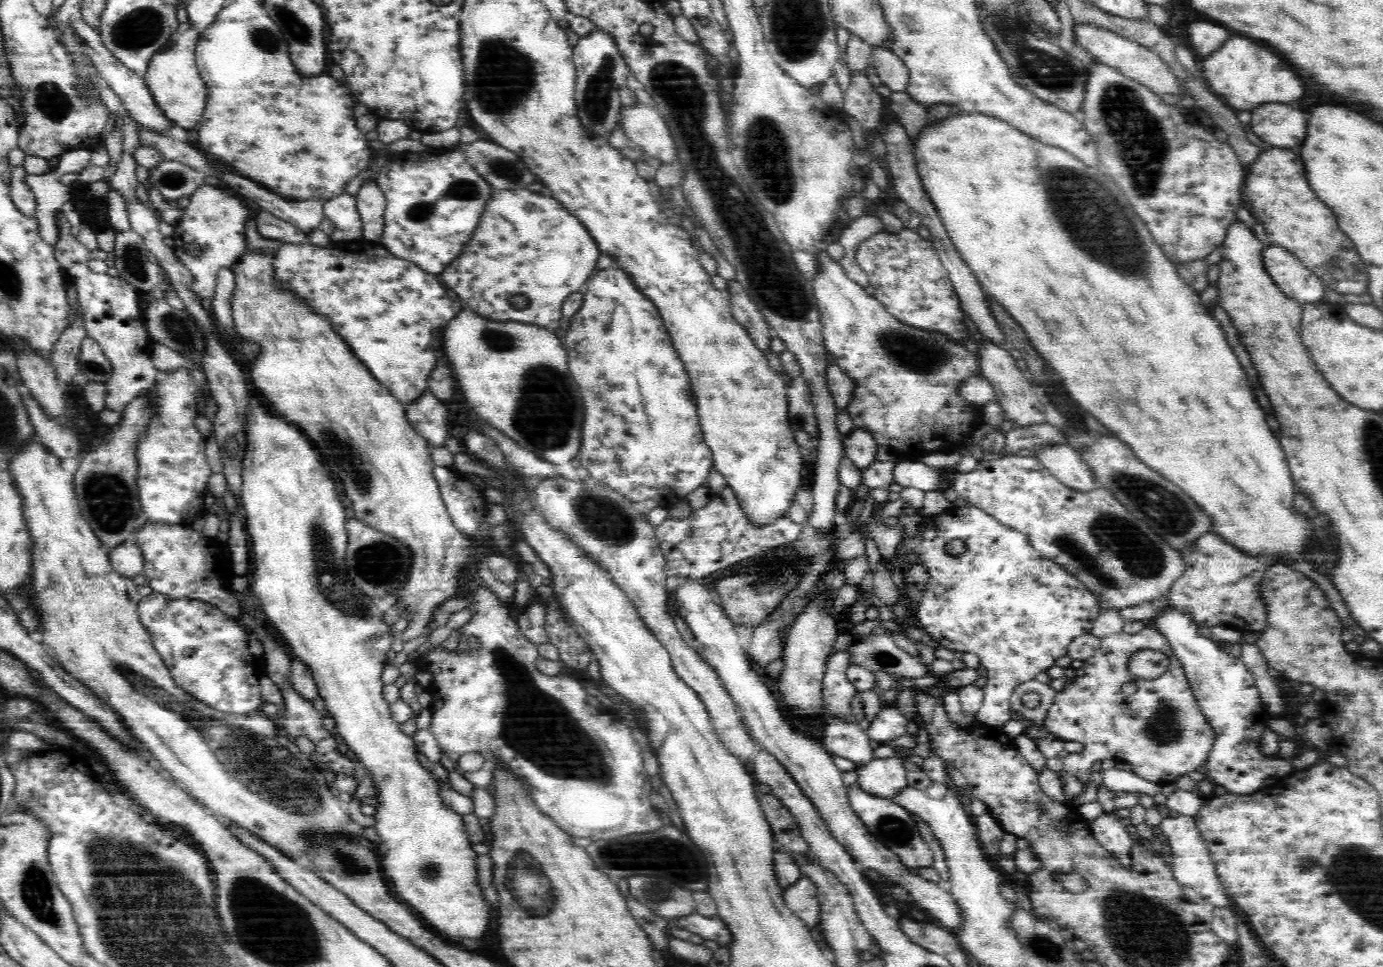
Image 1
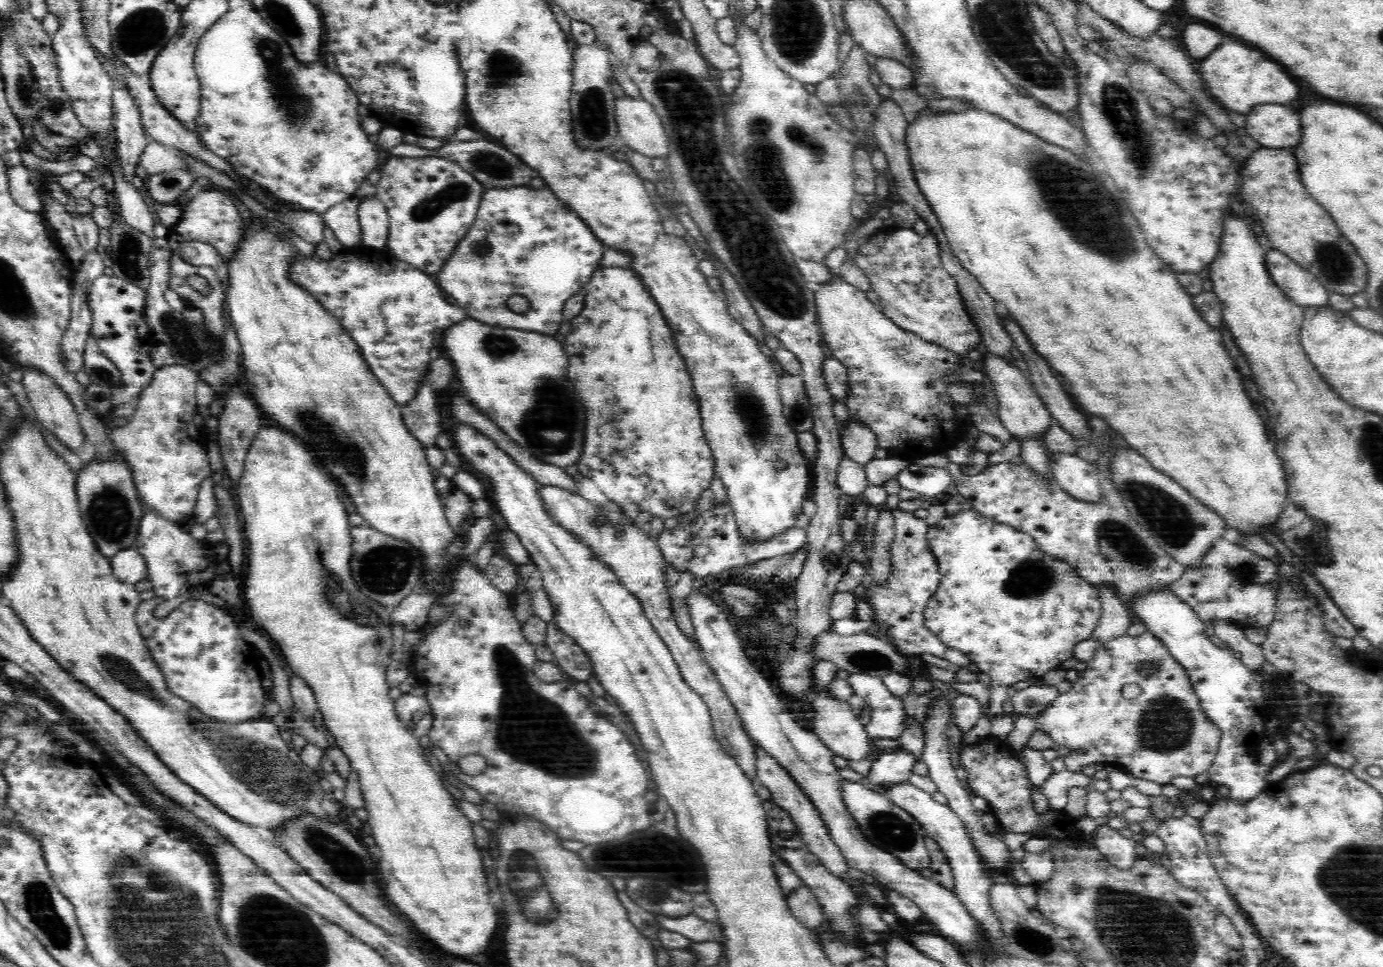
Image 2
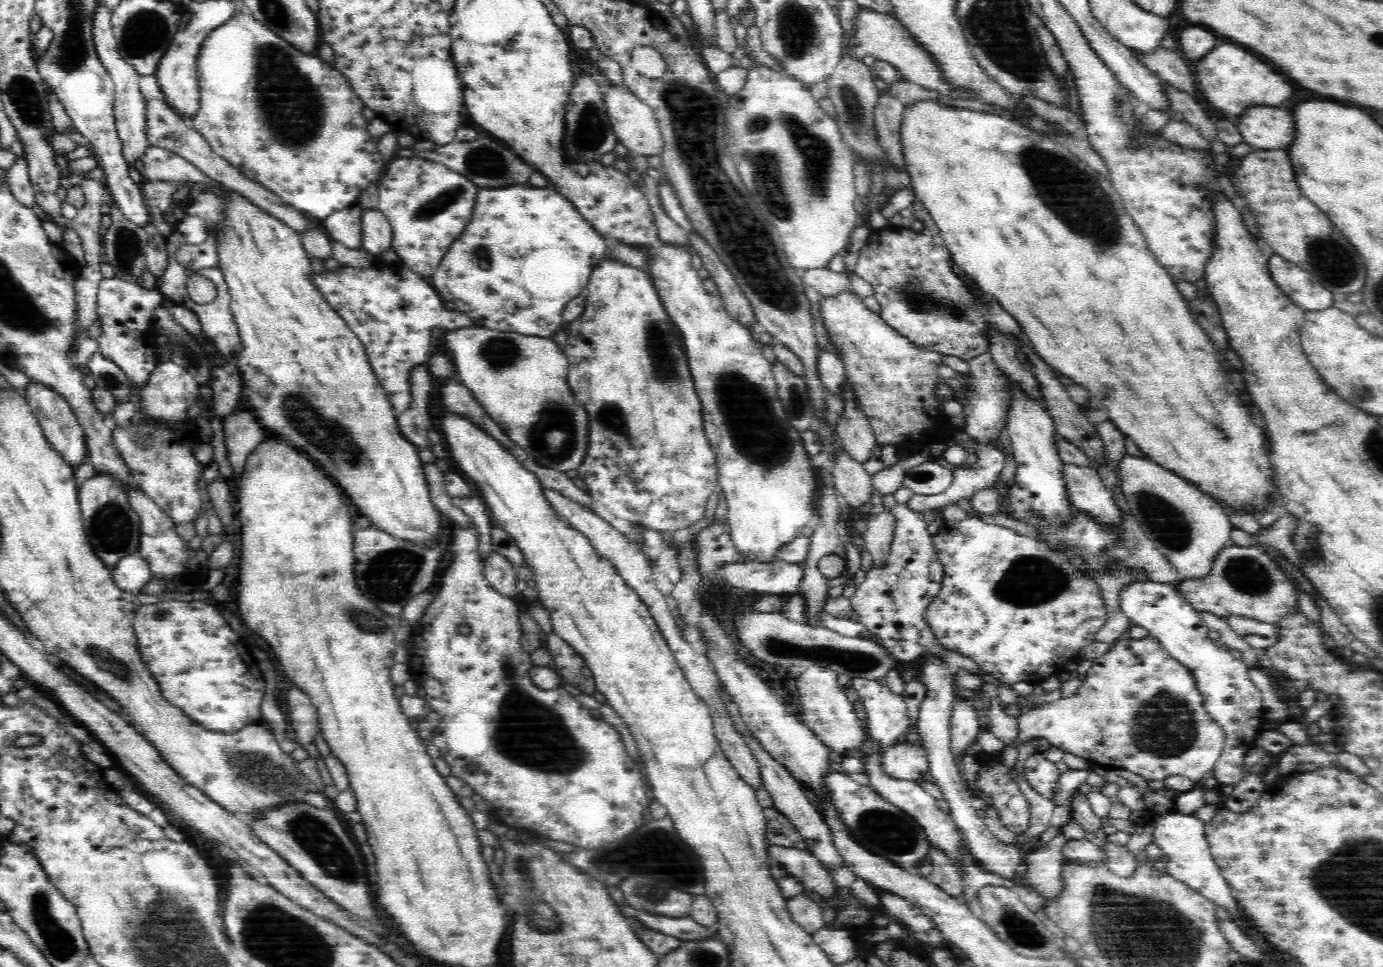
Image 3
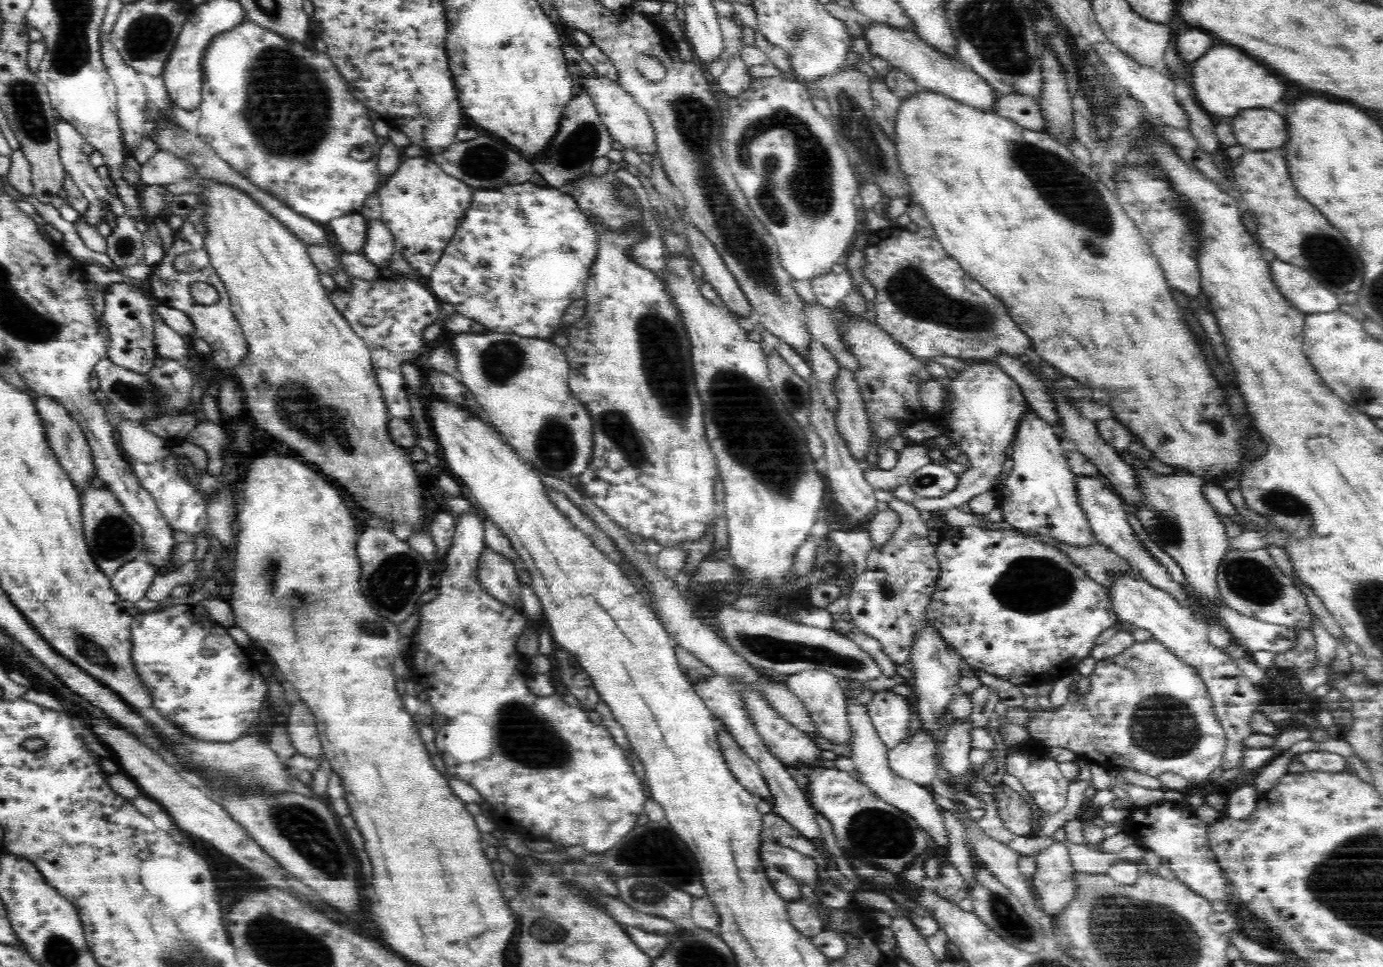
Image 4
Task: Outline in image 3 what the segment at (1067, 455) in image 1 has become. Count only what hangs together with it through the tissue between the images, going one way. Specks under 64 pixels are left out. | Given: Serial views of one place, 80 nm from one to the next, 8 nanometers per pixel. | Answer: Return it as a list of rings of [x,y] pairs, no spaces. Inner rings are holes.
[[[1062,464],[1062,473],[1066,479],[1066,493],[1072,504],[1079,510],[1095,514],[1095,518],[1103,524],[1118,524],[1120,509],[1108,488],[1101,481],[1096,469],[1088,466]]]

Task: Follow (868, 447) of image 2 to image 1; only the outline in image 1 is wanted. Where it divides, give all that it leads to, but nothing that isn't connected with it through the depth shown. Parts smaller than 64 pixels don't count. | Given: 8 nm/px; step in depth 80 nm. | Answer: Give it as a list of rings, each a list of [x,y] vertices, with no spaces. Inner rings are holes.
[[[854,426],[843,442],[845,460],[852,461],[860,471],[864,471],[885,452],[876,443],[874,436]]]

